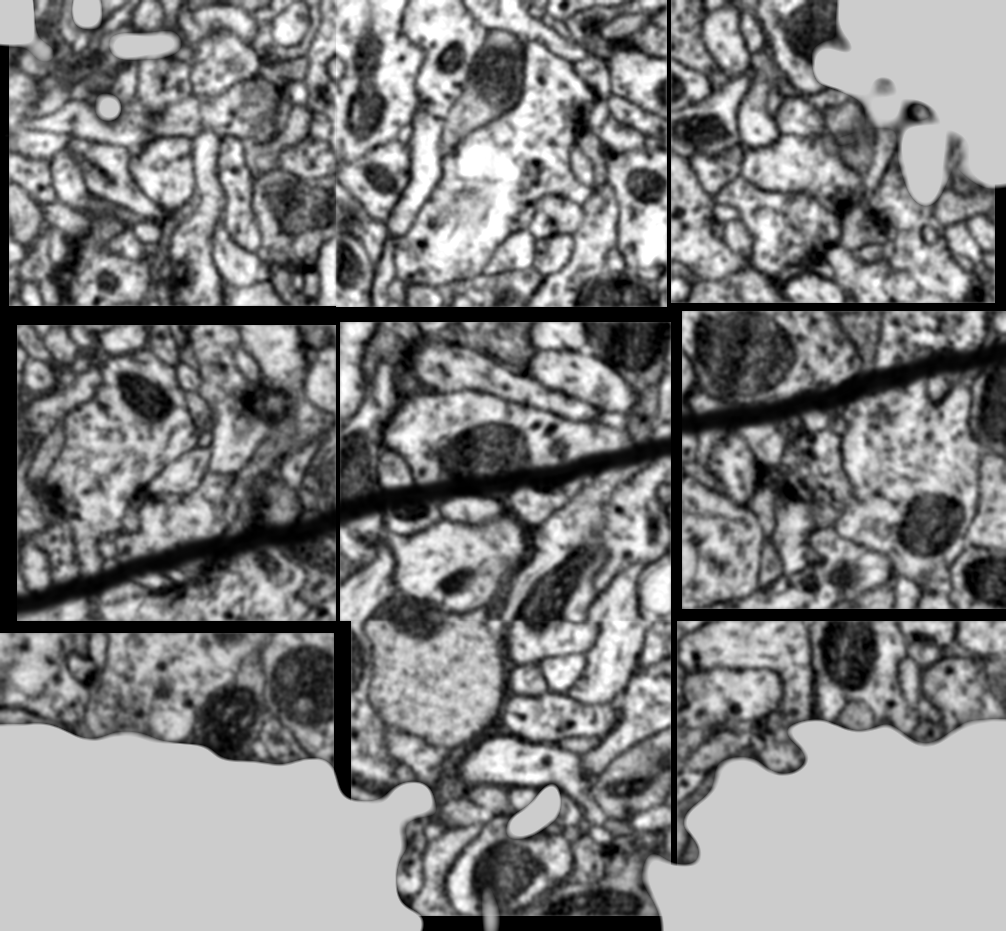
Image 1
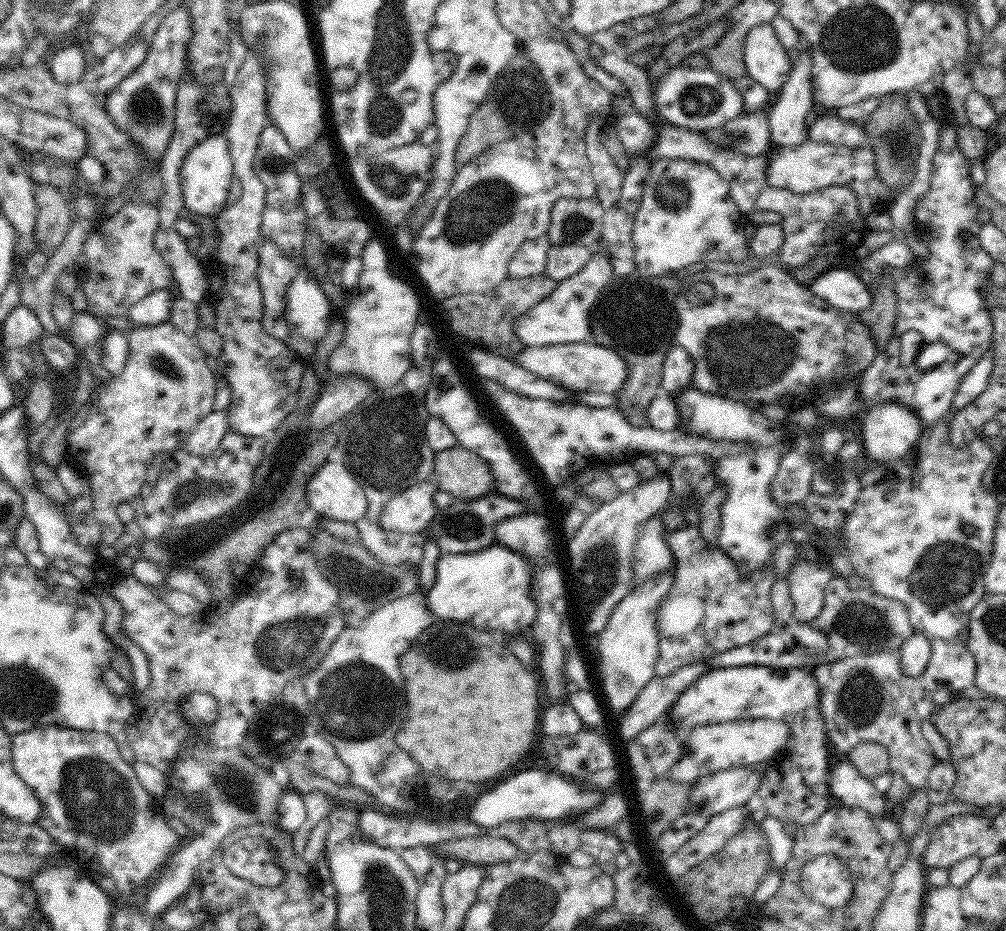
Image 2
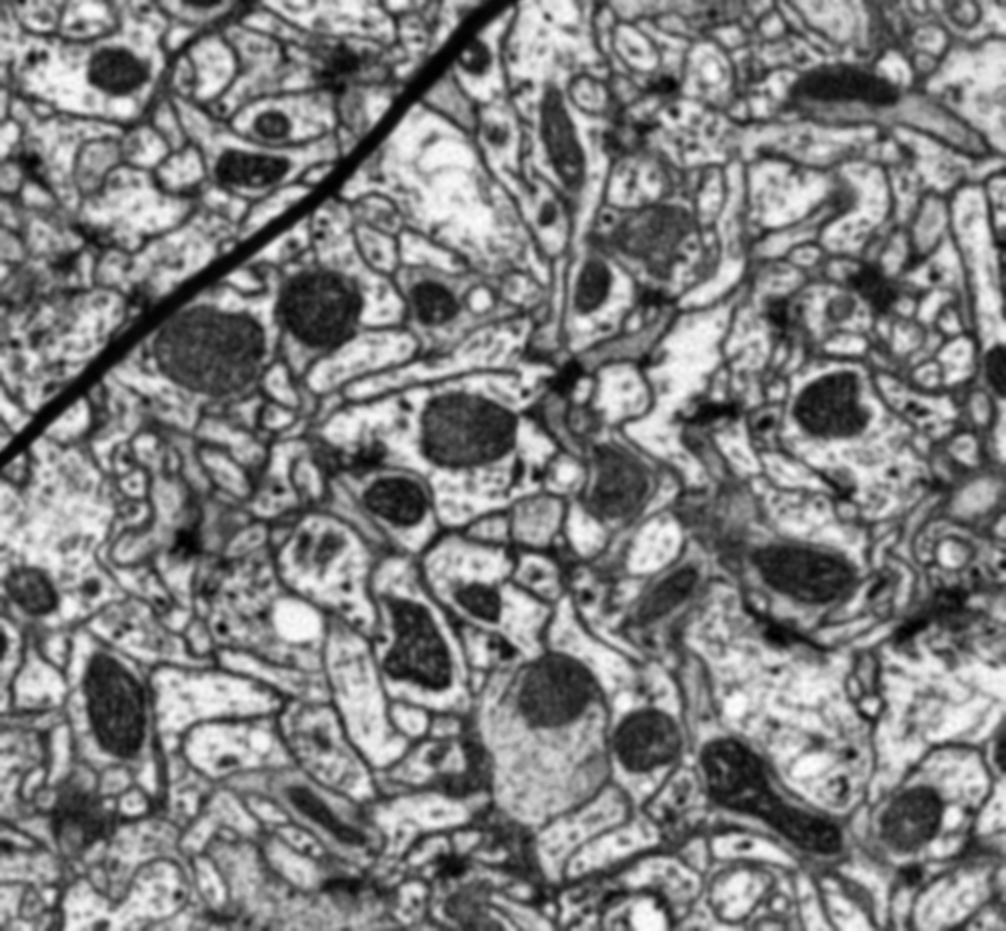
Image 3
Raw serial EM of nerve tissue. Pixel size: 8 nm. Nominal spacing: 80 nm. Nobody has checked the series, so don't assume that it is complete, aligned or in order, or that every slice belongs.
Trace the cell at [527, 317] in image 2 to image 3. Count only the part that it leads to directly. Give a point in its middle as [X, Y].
[380, 305]

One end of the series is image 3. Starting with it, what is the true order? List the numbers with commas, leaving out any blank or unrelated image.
3, 1, 2

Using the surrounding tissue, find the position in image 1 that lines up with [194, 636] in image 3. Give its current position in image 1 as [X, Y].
[774, 578]

